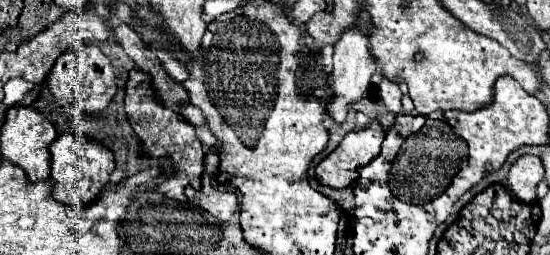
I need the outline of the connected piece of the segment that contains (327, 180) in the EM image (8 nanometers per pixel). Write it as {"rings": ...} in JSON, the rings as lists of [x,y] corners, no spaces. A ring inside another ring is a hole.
{"rings":[[[378,122],[346,134],[338,148],[316,166],[318,182],[330,188],[352,186],[358,180],[358,170],[378,156],[384,136]]]}

